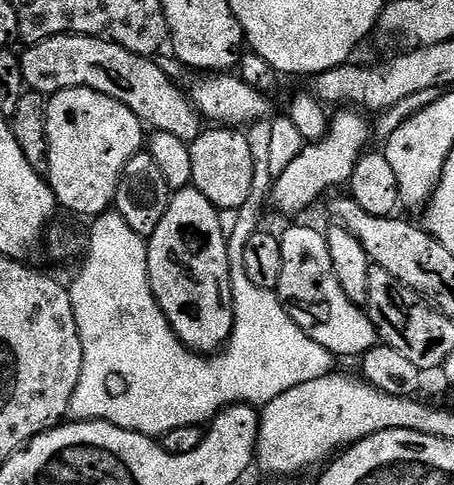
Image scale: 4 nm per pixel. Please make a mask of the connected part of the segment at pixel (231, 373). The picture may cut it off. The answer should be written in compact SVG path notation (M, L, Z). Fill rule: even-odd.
M115 211L100 214L99 217L91 222L91 225L92 234L88 237L88 258L85 259L84 266L81 267L80 274L76 277L76 282L70 285L74 319L80 328L80 338L84 348L82 375L78 379L78 387L74 387L74 395L68 408L69 414L75 420L114 423L126 431L138 431L147 437L160 439L163 438L164 434L174 431L174 427L203 426L205 423L211 422L213 417L218 416L222 410L227 409L230 405L241 404L253 407L269 405L271 401L278 399L278 395L290 391L290 387L298 387L302 383L310 383L310 379L322 379L327 373L333 372L334 365L332 364L334 364L334 358L332 353L323 349L318 343L314 343L314 339L310 339L310 335L306 335L306 331L302 331L302 327L298 327L298 323L294 323L294 319L288 314L288 309L284 306L284 302L280 300L273 290L266 287L258 287L243 271L237 272L232 276L232 294L234 295L234 311L236 314L234 315L232 334L227 344L212 356L201 355L199 352L193 352L188 349L187 346L180 342L178 335L170 327L162 307L158 307L158 303L152 294L150 279L148 278L148 243L145 237L138 235L138 231L134 231L134 227L130 227L130 223L126 223L126 219L122 219L122 215Z

